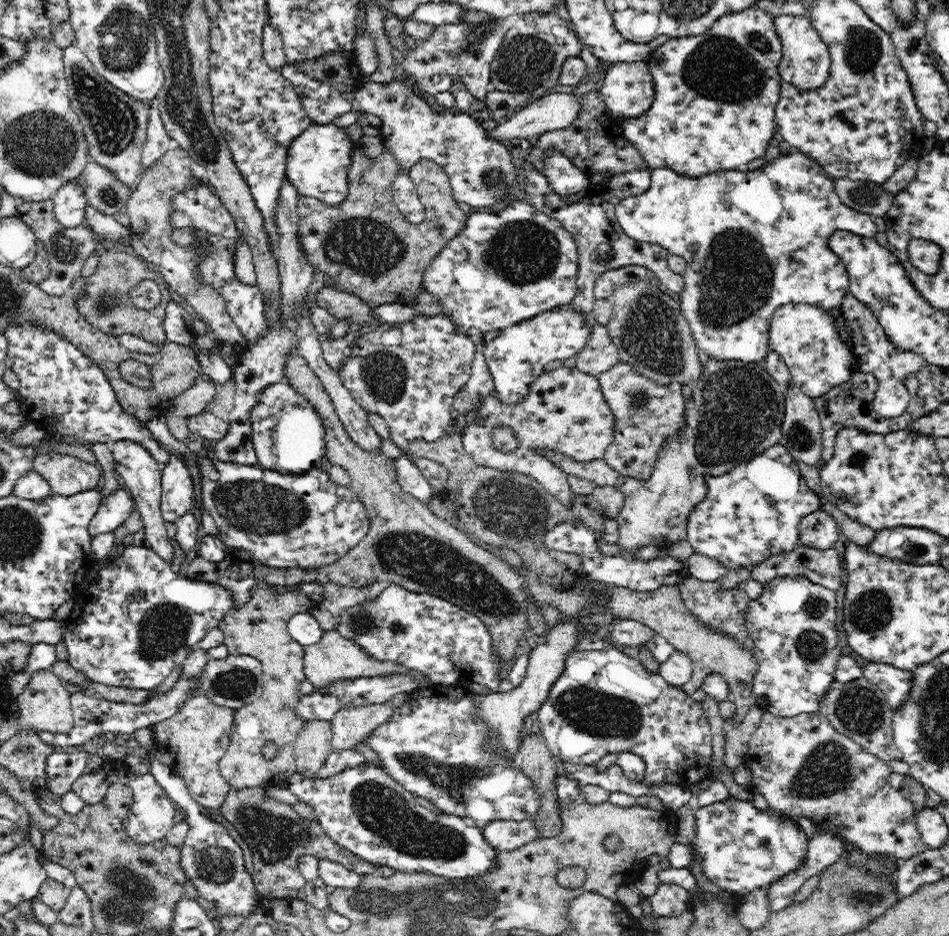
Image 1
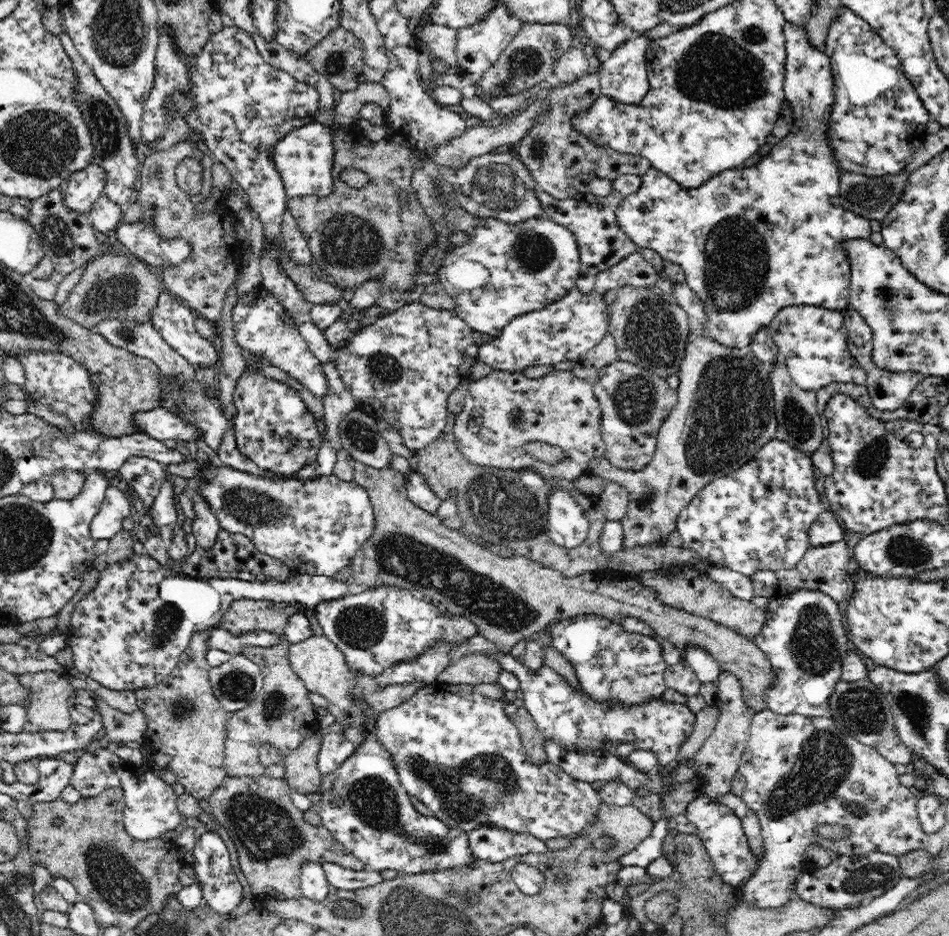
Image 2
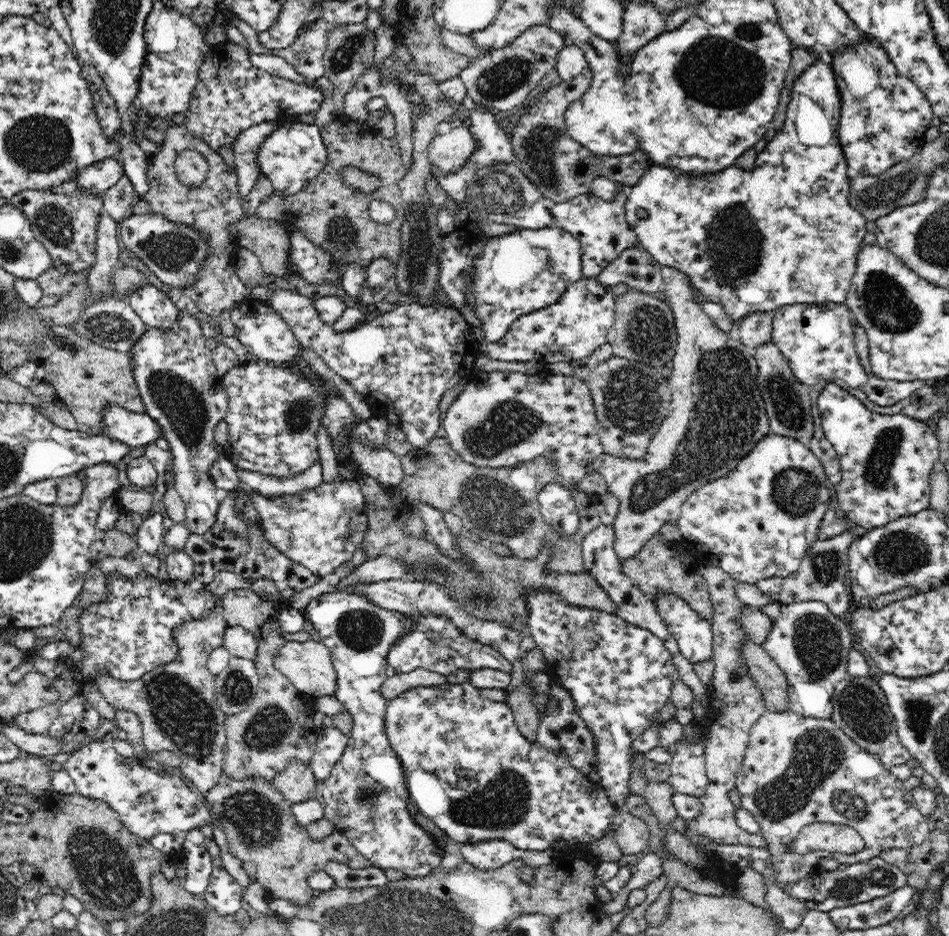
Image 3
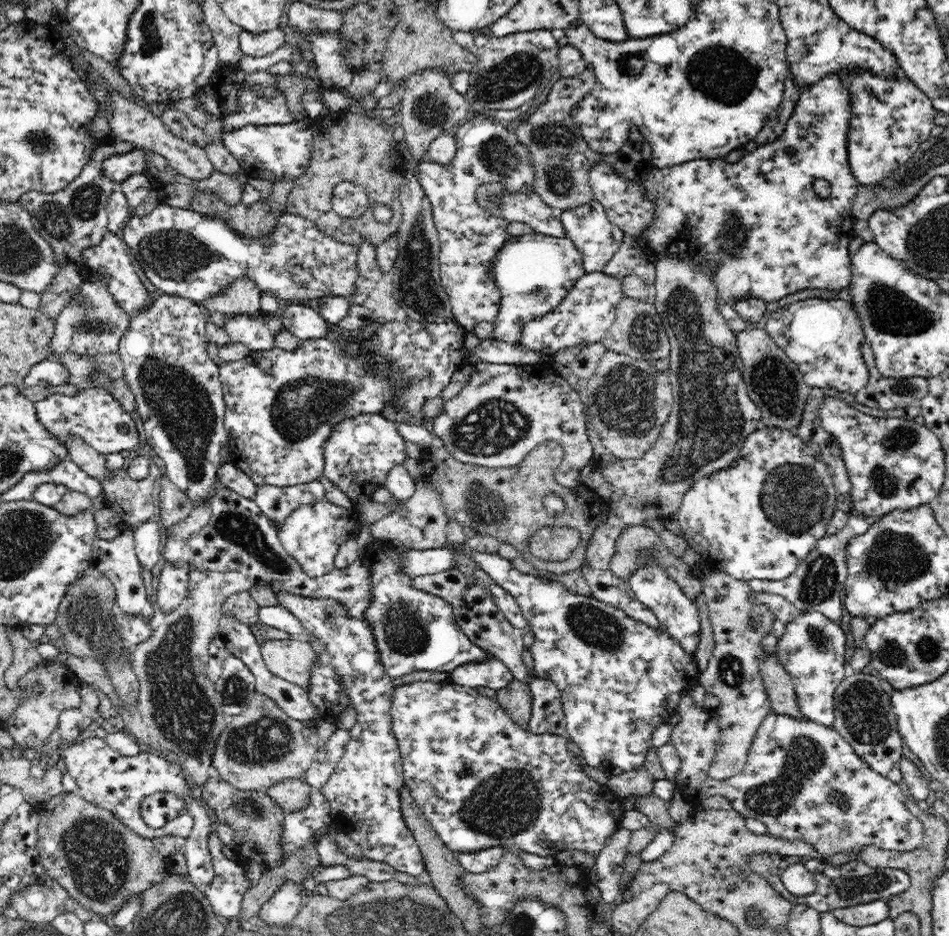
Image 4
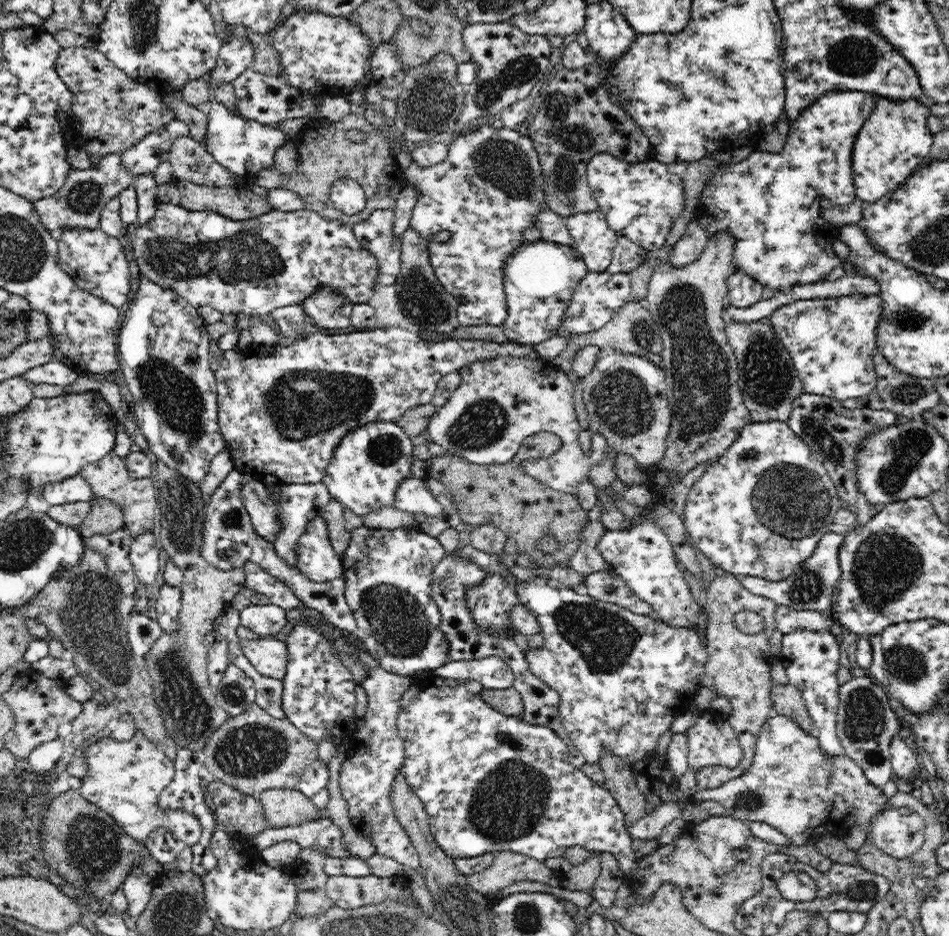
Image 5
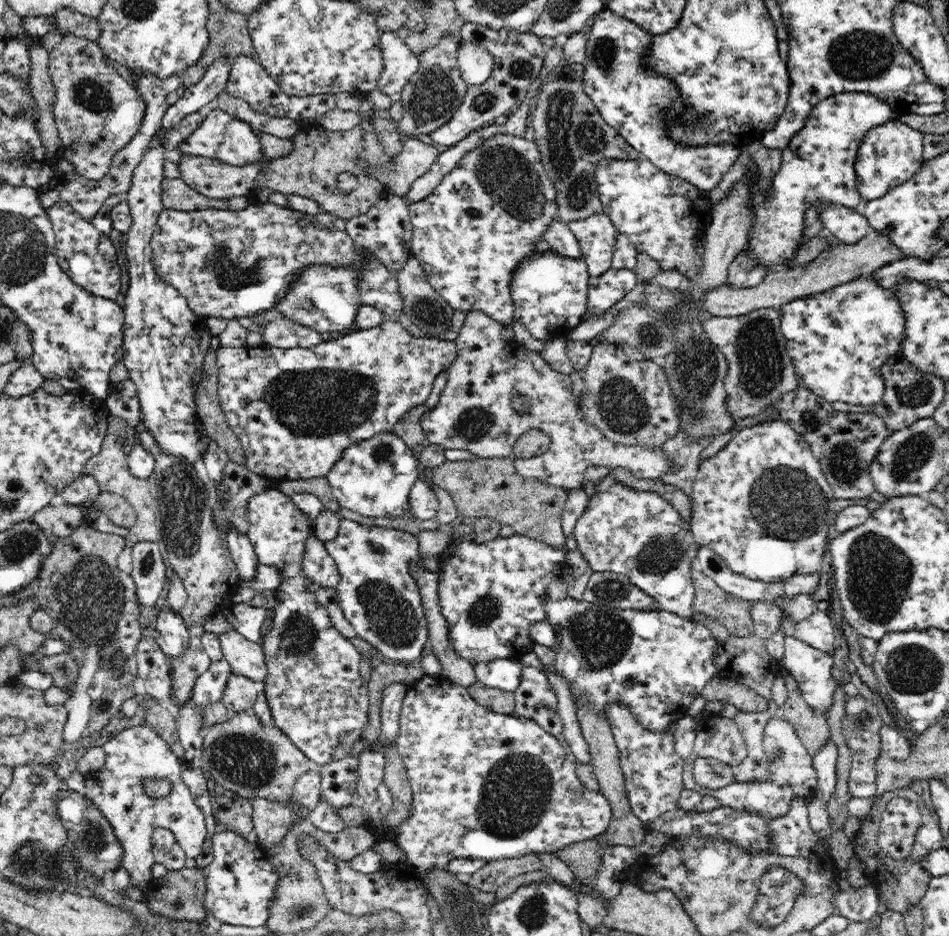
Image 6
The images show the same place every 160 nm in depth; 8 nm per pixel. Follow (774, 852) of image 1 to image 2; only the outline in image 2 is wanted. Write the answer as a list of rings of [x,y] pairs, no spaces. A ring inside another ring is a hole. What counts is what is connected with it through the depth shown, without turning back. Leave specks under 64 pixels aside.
[[[705,795],[693,798],[687,806],[687,819],[696,826],[697,835],[702,840],[702,845],[712,857],[714,868],[718,876],[734,887],[744,885],[755,873],[760,861],[752,855],[748,840],[743,832],[740,817],[724,803],[712,802]]]

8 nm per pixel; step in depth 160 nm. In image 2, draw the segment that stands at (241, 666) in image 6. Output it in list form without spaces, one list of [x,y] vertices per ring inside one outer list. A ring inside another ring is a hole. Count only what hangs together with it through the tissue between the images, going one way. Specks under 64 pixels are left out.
[[[312,635],[302,642],[291,644],[287,659],[291,669],[302,679],[309,692],[326,698],[330,704],[329,713],[334,718],[327,729],[339,734],[343,734],[348,727],[360,728],[368,716],[376,720],[382,712],[404,704],[406,699],[410,699],[416,691],[424,687],[418,681],[378,687],[373,677],[365,674],[359,676],[355,670],[350,670],[343,652],[323,635]]]

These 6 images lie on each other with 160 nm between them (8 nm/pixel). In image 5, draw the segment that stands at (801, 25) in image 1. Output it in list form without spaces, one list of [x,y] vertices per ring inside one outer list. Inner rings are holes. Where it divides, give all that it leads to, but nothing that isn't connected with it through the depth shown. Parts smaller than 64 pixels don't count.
[[[830,90],[830,92],[824,92],[820,98],[816,98],[808,108],[804,108],[800,113],[800,116],[794,120],[789,126],[789,133],[787,136],[787,143],[785,147],[774,154],[773,152],[766,152],[765,150],[754,150],[749,156],[738,163],[732,165],[722,165],[722,167],[715,170],[715,173],[709,178],[706,188],[701,193],[701,199],[699,200],[696,208],[701,204],[705,206],[707,210],[706,218],[696,217],[697,222],[703,225],[706,232],[709,233],[709,238],[712,238],[712,234],[716,232],[729,232],[735,239],[734,250],[734,269],[740,269],[754,278],[754,281],[760,282],[769,293],[776,293],[778,291],[784,291],[790,287],[796,285],[813,284],[820,281],[836,281],[839,278],[844,277],[843,273],[843,260],[834,253],[832,249],[832,242],[834,240],[840,240],[840,227],[836,225],[828,225],[822,219],[822,212],[820,210],[821,199],[828,199],[832,205],[846,206],[852,204],[856,194],[856,187],[853,179],[853,162],[852,154],[854,148],[854,142],[858,136],[858,132],[866,122],[866,118],[870,116],[870,112],[874,110],[874,95],[872,93],[860,92],[858,90]]]

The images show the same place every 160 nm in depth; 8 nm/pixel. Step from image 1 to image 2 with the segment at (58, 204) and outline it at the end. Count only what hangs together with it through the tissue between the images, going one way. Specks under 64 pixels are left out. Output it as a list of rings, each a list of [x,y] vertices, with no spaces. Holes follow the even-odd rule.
[[[89,164],[82,170],[69,174],[61,182],[60,190],[64,204],[78,215],[86,215],[92,204],[102,196],[106,173],[98,164]]]

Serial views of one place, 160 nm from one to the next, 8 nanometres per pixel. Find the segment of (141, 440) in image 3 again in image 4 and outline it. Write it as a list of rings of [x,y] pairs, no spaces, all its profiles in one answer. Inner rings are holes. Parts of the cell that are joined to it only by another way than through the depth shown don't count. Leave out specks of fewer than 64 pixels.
[[[99,387],[82,389],[77,395],[66,396],[53,394],[41,401],[33,402],[38,420],[51,436],[60,442],[68,443],[73,436],[85,440],[100,454],[120,453],[123,450],[132,450],[139,442],[138,429],[130,413],[118,402],[114,395]]]

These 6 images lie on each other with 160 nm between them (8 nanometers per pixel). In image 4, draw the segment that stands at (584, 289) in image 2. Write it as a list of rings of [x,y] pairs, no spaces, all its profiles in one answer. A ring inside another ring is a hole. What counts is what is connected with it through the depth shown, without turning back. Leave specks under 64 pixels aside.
[[[595,199],[582,204],[582,206],[561,211],[558,213],[558,217],[565,229],[565,237],[570,238],[570,241],[574,243],[582,254],[583,267],[586,273],[603,271],[606,264],[621,248],[622,240],[626,236],[624,231],[610,223],[603,204],[600,204]]]

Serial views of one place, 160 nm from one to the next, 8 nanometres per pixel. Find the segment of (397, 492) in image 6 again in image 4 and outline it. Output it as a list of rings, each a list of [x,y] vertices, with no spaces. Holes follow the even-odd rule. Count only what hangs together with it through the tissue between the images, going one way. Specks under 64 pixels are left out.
[[[358,414],[346,418],[332,428],[330,438],[324,442],[323,475],[338,486],[352,504],[371,500],[380,488],[385,487],[388,472],[408,458],[404,442],[397,424],[383,414]]]

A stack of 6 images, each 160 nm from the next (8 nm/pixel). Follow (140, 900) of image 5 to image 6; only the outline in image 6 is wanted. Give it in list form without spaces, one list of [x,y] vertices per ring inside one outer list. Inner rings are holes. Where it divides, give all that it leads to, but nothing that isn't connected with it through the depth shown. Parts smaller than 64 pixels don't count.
[[[145,723],[122,730],[102,748],[105,766],[86,775],[85,796],[97,805],[112,825],[116,838],[124,849],[121,866],[132,878],[130,885],[146,888],[153,878],[151,868],[155,858],[151,835],[155,828],[166,828],[172,832],[187,858],[196,858],[207,838],[205,814],[198,808],[190,789],[183,782],[182,758],[176,756],[165,740]],[[144,780],[168,780],[172,784],[172,790],[162,798],[150,798],[143,789]]]

